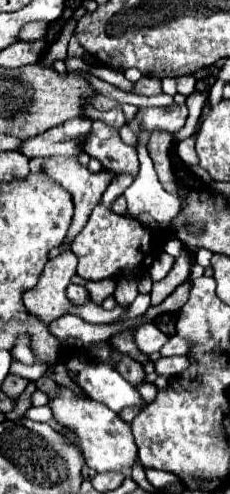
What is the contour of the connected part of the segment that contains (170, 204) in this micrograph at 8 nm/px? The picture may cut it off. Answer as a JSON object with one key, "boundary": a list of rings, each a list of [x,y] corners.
{"boundary":[[[142,132],[138,136],[138,160],[140,160],[140,174],[132,182],[132,186],[124,191],[127,202],[127,212],[137,218],[142,212],[148,212],[160,224],[168,226],[180,212],[180,198],[168,194],[156,176],[152,166],[152,158],[146,152],[148,134]]]}

